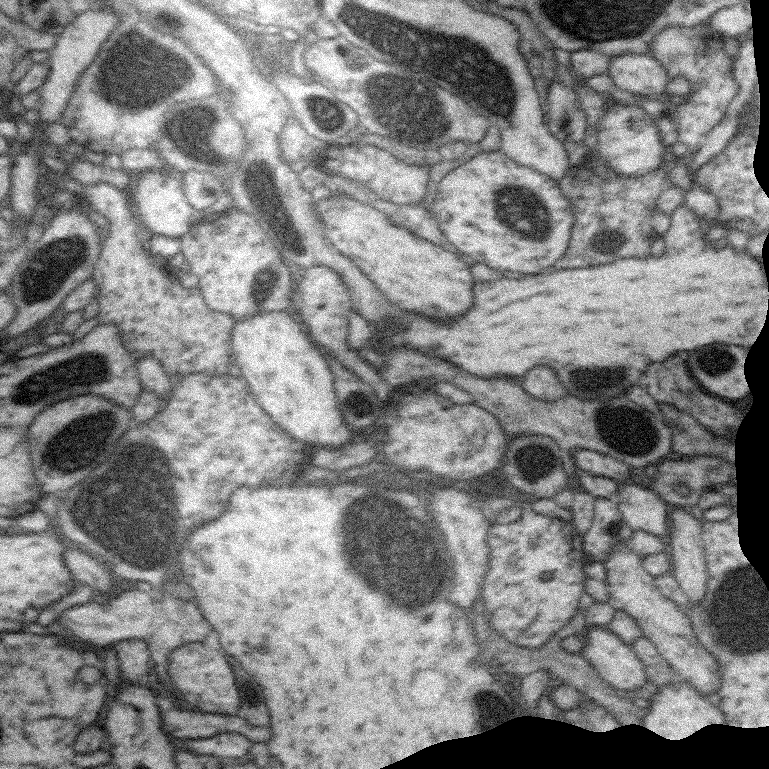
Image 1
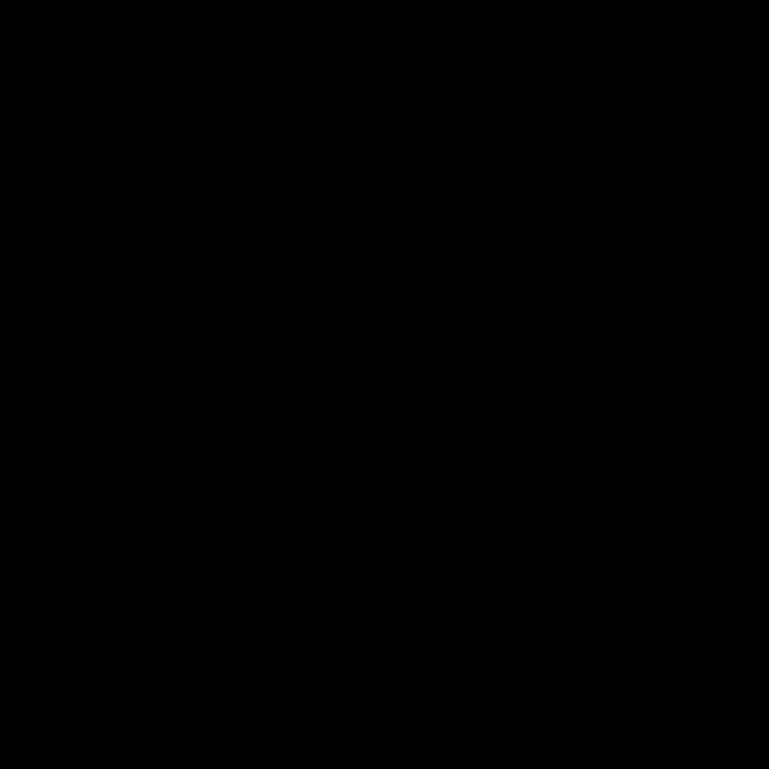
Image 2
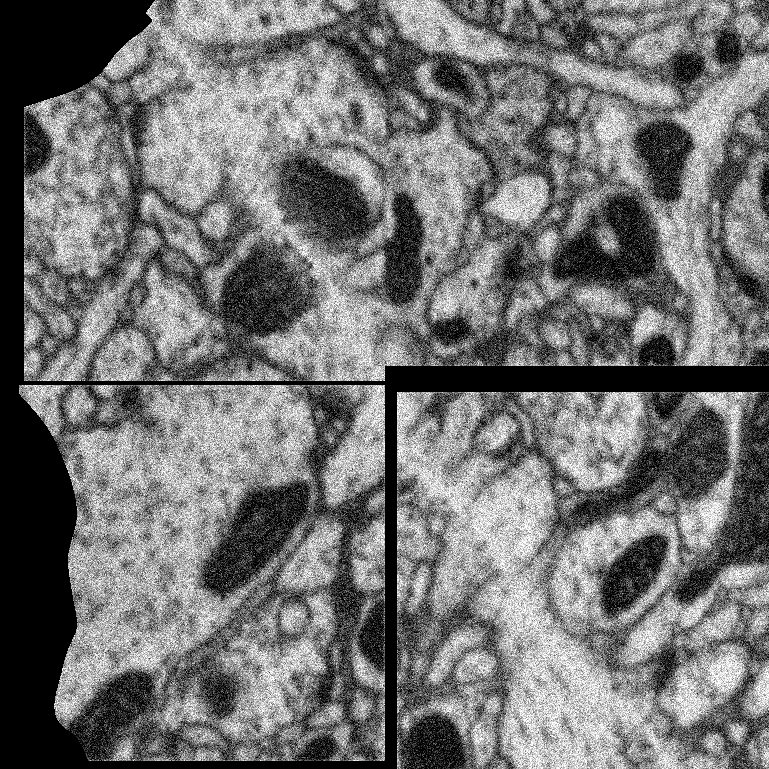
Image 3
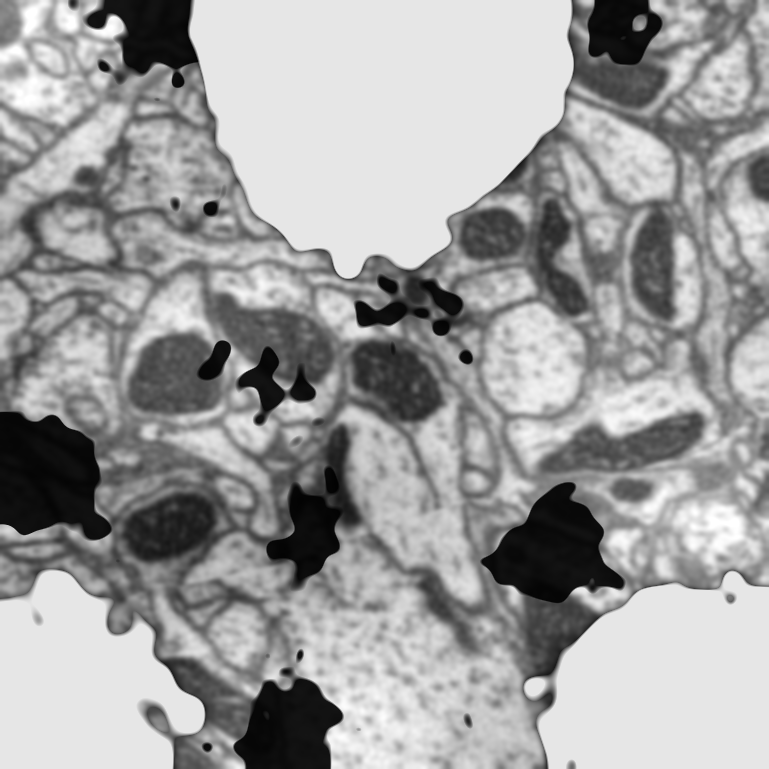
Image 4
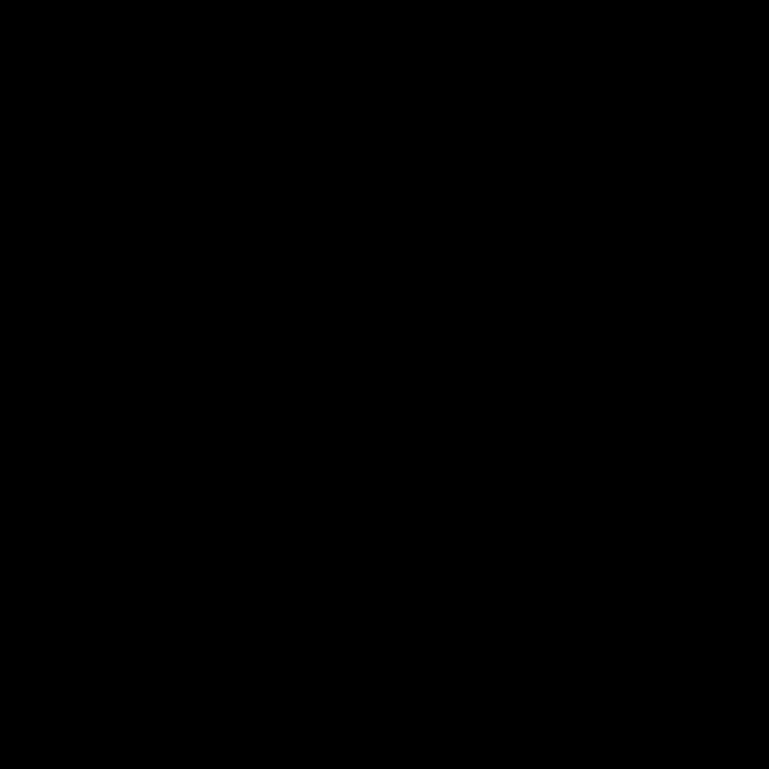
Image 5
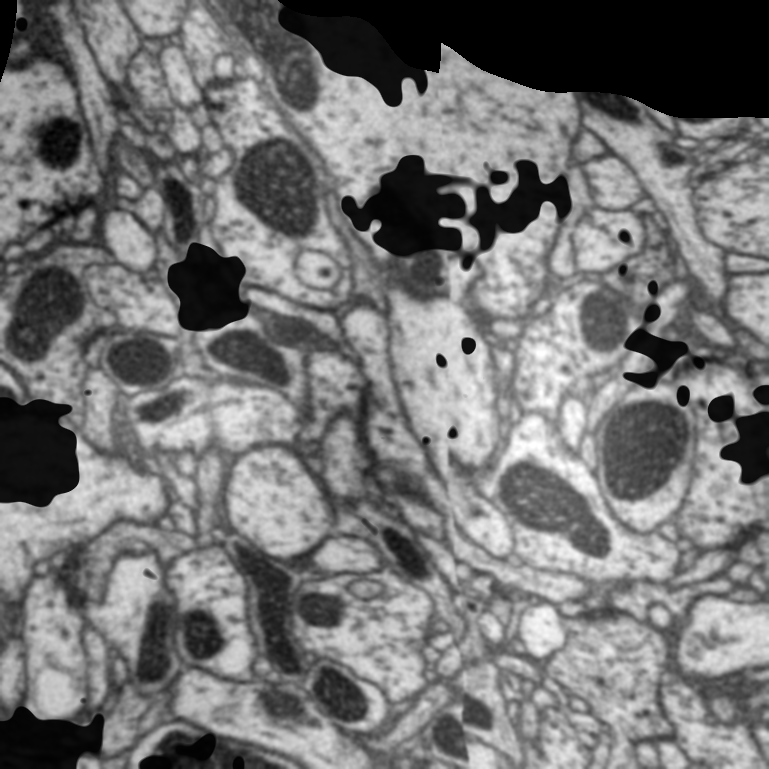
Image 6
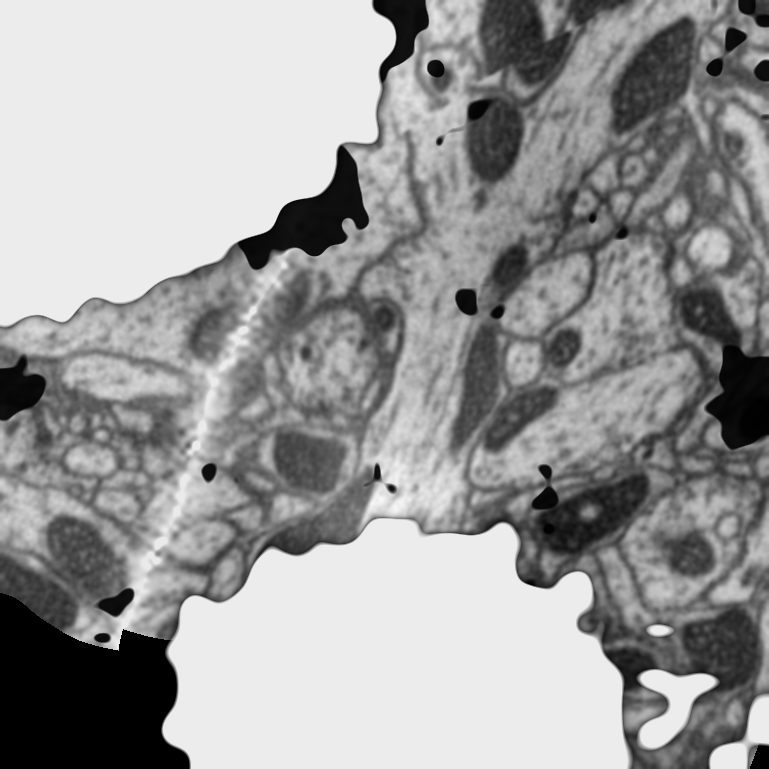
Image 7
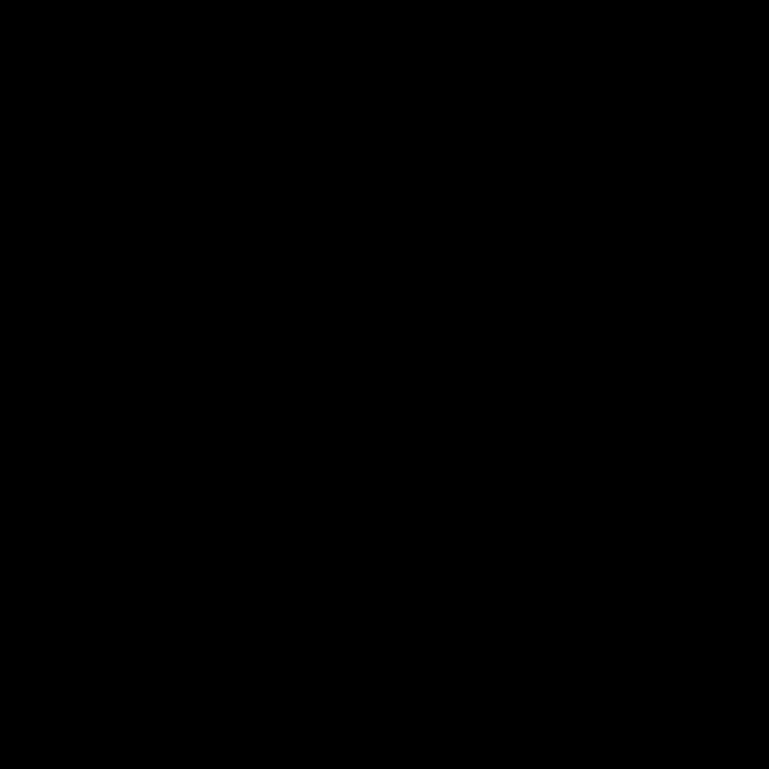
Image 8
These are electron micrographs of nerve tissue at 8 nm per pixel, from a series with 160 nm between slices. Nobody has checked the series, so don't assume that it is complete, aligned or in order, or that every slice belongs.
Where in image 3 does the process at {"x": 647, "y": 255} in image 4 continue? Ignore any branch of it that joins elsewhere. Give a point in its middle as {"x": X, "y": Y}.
{"x": 767, "y": 537}

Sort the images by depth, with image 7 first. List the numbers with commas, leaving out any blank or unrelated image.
7, 1, 3, 6, 4

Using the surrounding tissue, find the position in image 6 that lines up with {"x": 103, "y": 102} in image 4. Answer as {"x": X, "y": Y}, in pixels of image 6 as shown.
{"x": 679, "y": 752}

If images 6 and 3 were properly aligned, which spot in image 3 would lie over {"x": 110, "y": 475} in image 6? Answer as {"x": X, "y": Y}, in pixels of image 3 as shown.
{"x": 548, "y": 723}

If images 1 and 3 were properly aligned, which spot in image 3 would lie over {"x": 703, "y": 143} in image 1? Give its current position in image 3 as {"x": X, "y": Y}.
{"x": 717, "y": 760}

